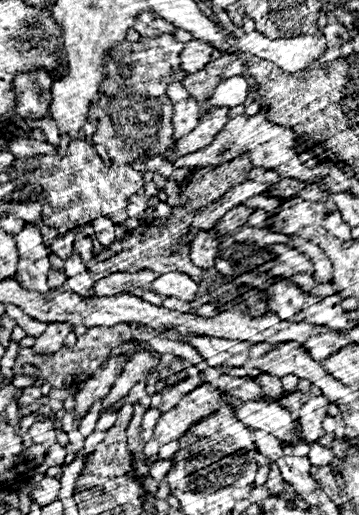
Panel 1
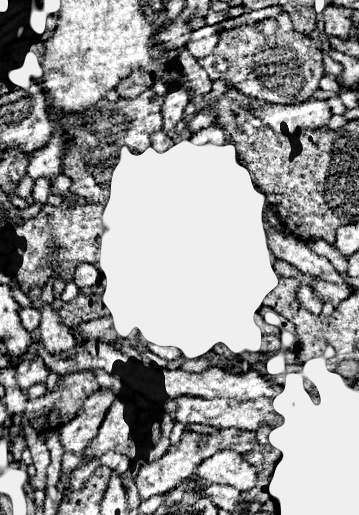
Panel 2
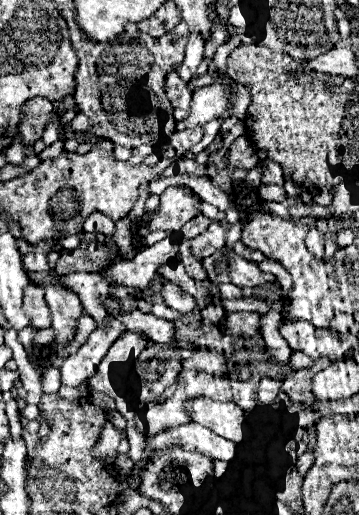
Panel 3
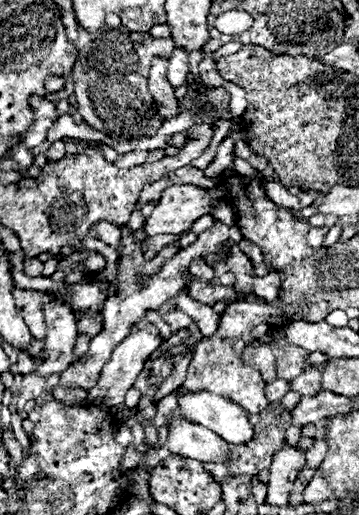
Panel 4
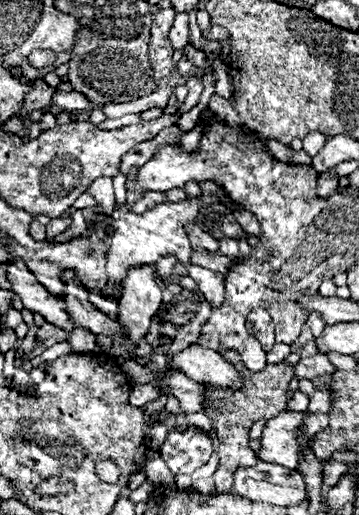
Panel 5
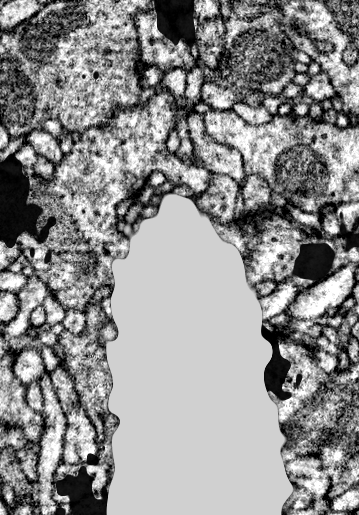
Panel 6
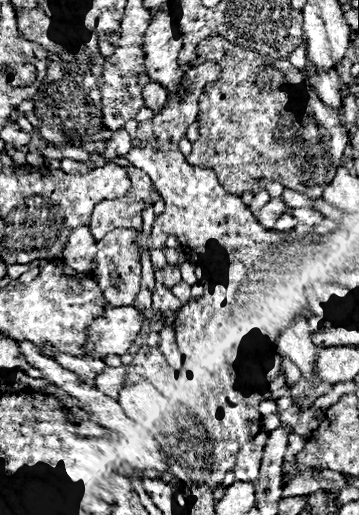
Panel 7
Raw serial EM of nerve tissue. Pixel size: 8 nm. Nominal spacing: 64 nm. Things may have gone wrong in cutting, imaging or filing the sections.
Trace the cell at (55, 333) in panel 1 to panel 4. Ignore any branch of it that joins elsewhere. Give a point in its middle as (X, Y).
(30, 302)

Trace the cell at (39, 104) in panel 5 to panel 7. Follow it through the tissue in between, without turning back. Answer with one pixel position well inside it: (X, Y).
(14, 134)

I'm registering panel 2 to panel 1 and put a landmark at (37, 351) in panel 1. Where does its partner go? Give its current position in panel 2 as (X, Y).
(8, 396)

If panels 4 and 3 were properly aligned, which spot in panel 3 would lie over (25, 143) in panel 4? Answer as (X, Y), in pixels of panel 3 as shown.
(21, 143)

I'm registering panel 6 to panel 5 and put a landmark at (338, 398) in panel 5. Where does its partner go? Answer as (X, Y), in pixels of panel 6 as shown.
(17, 375)

